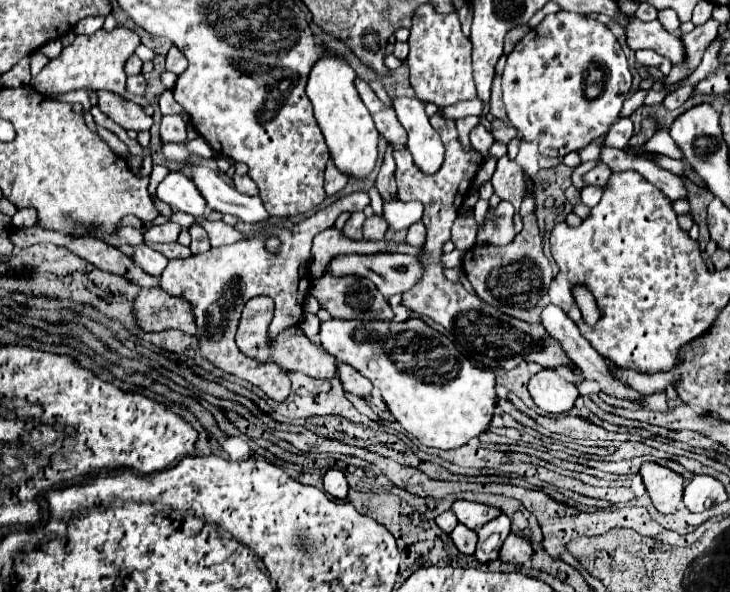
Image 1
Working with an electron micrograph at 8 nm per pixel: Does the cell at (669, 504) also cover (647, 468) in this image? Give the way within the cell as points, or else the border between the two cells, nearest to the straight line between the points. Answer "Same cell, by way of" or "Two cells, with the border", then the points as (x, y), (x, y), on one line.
Same cell, by way of (657, 486)

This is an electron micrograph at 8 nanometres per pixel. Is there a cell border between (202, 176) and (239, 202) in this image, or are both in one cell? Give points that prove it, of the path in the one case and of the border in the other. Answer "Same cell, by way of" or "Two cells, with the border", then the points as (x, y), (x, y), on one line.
Same cell, by way of (217, 193)

